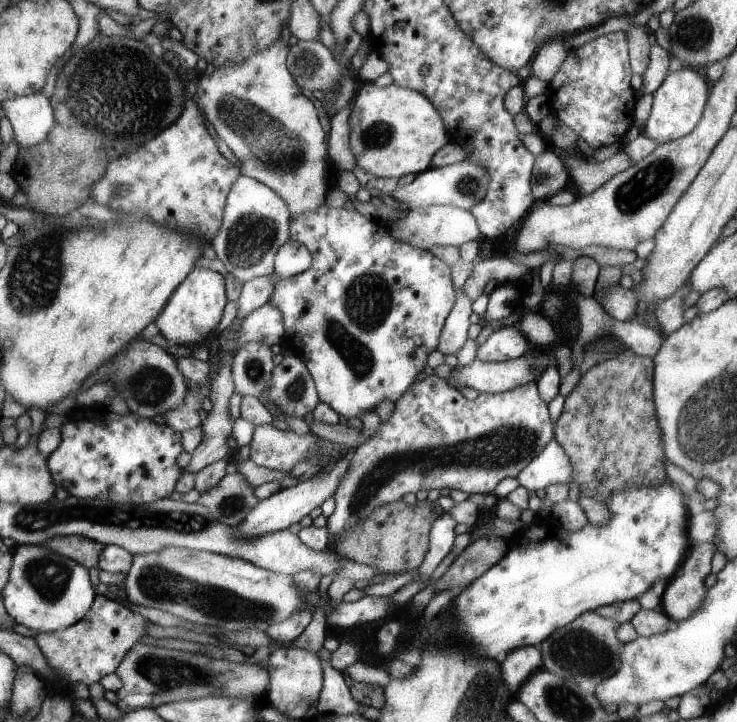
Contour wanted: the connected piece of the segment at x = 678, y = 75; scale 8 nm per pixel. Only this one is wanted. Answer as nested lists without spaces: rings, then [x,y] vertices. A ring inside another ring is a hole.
[[[683,65],[677,71],[668,72],[662,84],[653,92],[651,113],[642,134],[659,144],[686,136],[702,122],[704,106],[707,106],[706,100],[709,100],[708,94],[708,80],[696,70],[692,70],[692,67]]]

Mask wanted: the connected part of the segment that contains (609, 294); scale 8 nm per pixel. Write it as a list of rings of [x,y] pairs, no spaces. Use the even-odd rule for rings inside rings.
[[[620,284],[613,286],[611,289],[600,291],[594,297],[599,300],[604,310],[616,320],[633,320],[638,312],[634,290],[624,288]]]

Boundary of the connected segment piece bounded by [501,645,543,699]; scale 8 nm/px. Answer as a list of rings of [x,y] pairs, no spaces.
[[[535,646],[515,648],[503,658],[502,671],[504,682],[512,696],[530,678],[530,675],[542,668],[543,660],[540,650]]]

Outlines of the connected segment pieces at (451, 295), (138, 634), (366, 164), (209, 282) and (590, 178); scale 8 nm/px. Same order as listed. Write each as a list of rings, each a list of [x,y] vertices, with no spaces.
[[[323,205],[316,211],[311,213],[301,213],[300,215],[292,215],[291,217],[291,232],[290,240],[300,241],[306,245],[312,252],[314,260],[308,271],[302,274],[292,276],[291,279],[286,279],[276,283],[275,292],[272,294],[268,303],[272,303],[281,310],[286,338],[292,338],[294,342],[295,352],[299,359],[305,364],[305,367],[310,371],[314,379],[319,399],[324,404],[328,404],[334,412],[341,416],[345,416],[353,423],[359,423],[360,418],[370,411],[375,412],[376,406],[383,400],[391,400],[396,404],[398,400],[416,382],[416,376],[426,368],[428,355],[437,350],[439,345],[439,336],[443,329],[446,317],[450,314],[454,300],[456,300],[456,292],[454,292],[454,284],[452,284],[452,274],[450,274],[450,266],[443,260],[440,260],[431,250],[422,250],[414,248],[409,243],[398,241],[390,233],[388,222],[380,219],[366,218],[358,211],[348,210],[344,207],[335,209]]]
[[[97,595],[82,620],[68,628],[40,633],[35,639],[48,661],[48,666],[56,672],[53,677],[42,676],[48,694],[65,696],[72,700],[73,692],[69,688],[73,685],[82,683],[90,686],[94,682],[100,682],[108,673],[114,673],[128,650],[140,643],[140,638],[148,635],[146,626],[149,622],[125,604]]]
[[[373,81],[360,84],[349,118],[352,132],[350,146],[356,165],[375,177],[393,180],[404,174],[423,173],[432,157],[448,144],[448,124],[439,109],[423,92],[392,83],[380,87]]]
[[[196,267],[176,287],[167,307],[160,313],[155,323],[164,338],[173,345],[200,344],[212,334],[214,328],[218,328],[226,306],[226,284],[222,274]]]
[[[619,150],[610,159],[603,162],[586,160],[583,156],[566,156],[565,161],[571,166],[574,190],[577,194],[590,194],[606,184],[613,176],[633,165],[630,157]]]

